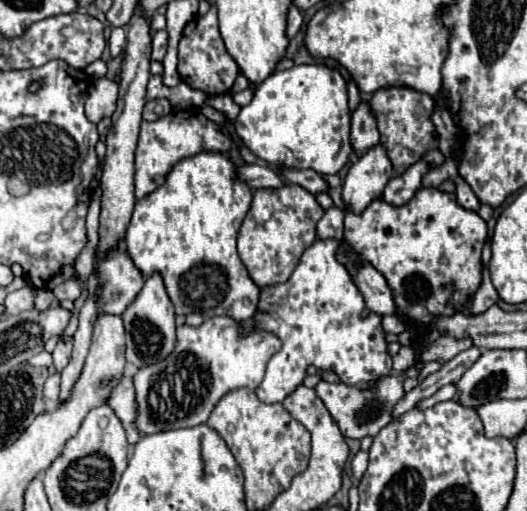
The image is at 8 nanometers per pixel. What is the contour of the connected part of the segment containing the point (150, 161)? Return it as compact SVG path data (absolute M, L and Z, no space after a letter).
M197 109L195 111L173 111L153 123L143 121L135 151L134 193L143 199L145 195L153 193L161 183L165 183L167 173L171 167L191 155L201 151L221 151L227 153L231 149L231 139L223 135L217 123L205 119Z

